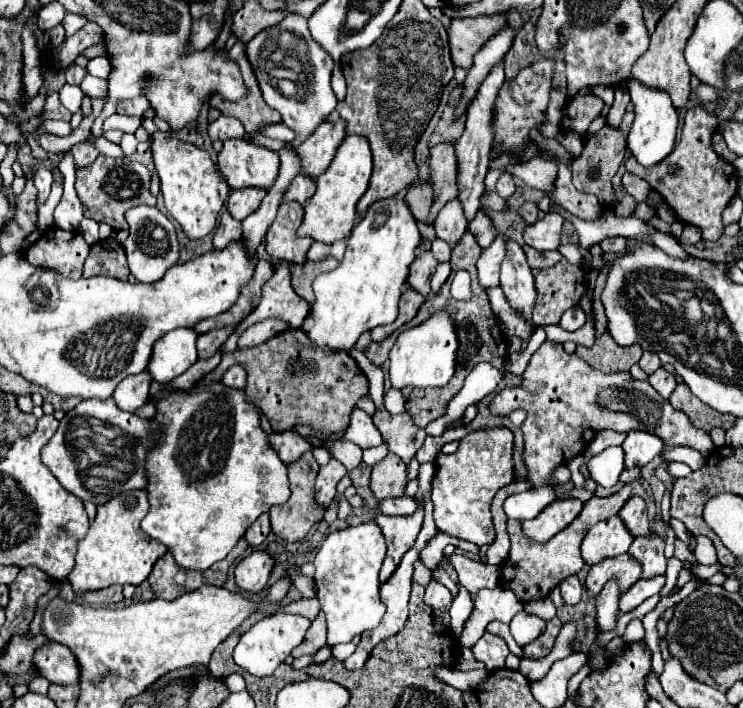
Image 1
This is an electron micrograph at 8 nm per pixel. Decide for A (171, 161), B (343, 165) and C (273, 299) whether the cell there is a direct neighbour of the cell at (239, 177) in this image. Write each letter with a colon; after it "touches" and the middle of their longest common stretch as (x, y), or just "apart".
A: touches (223, 177)
B: apart
C: apart

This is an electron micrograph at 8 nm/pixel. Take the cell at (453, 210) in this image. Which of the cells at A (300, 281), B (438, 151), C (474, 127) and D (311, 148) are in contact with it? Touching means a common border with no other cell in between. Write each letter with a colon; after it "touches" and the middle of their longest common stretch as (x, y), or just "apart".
A: apart
B: touches (443, 206)
C: touches (463, 207)
D: apart

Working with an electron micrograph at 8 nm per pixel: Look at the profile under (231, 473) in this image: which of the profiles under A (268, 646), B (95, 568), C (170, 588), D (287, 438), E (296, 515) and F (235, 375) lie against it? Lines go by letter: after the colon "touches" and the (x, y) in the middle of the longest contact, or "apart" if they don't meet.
A: apart
B: touches (145, 531)
C: touches (180, 565)
D: touches (274, 450)
E: touches (288, 488)
F: touches (230, 388)

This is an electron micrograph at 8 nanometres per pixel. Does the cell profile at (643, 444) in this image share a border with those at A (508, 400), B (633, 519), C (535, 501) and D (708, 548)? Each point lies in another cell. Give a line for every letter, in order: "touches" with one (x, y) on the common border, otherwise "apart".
A: touches (651, 433)
B: apart
C: apart
D: apart

